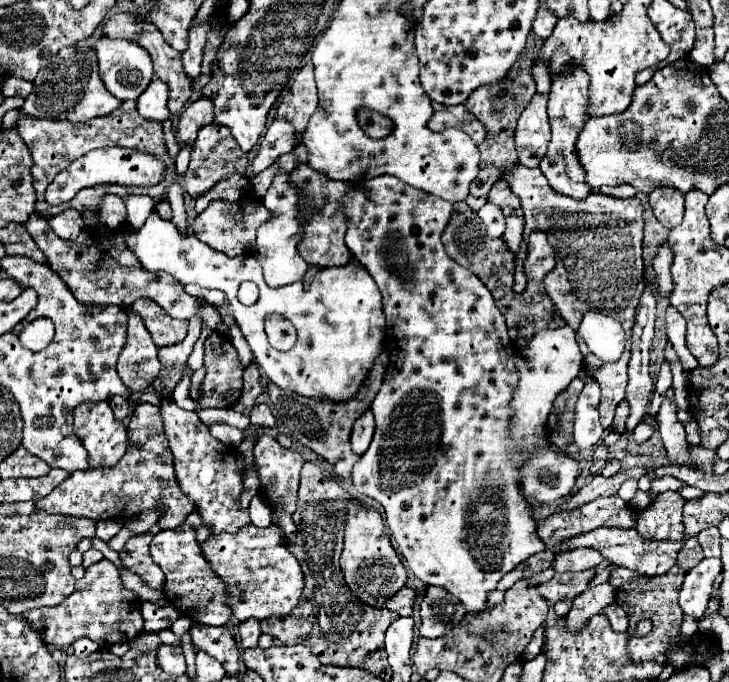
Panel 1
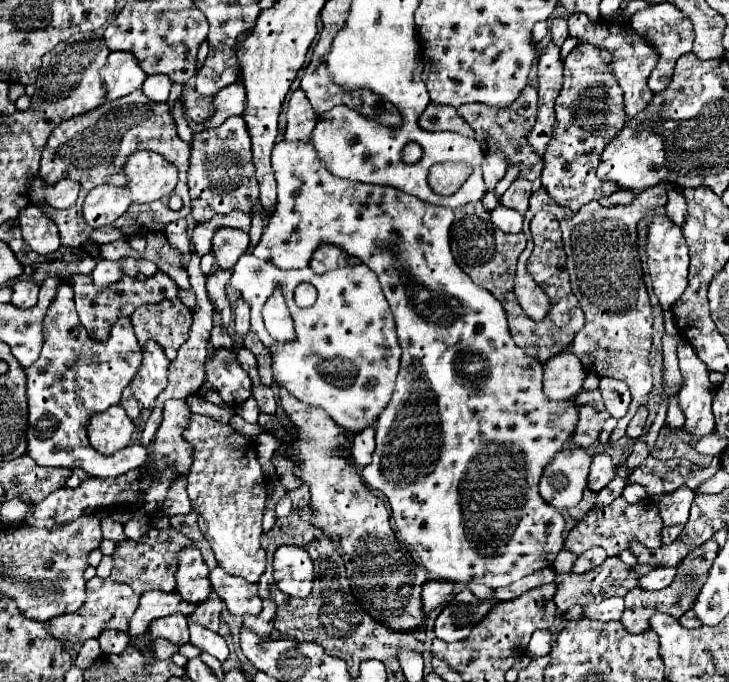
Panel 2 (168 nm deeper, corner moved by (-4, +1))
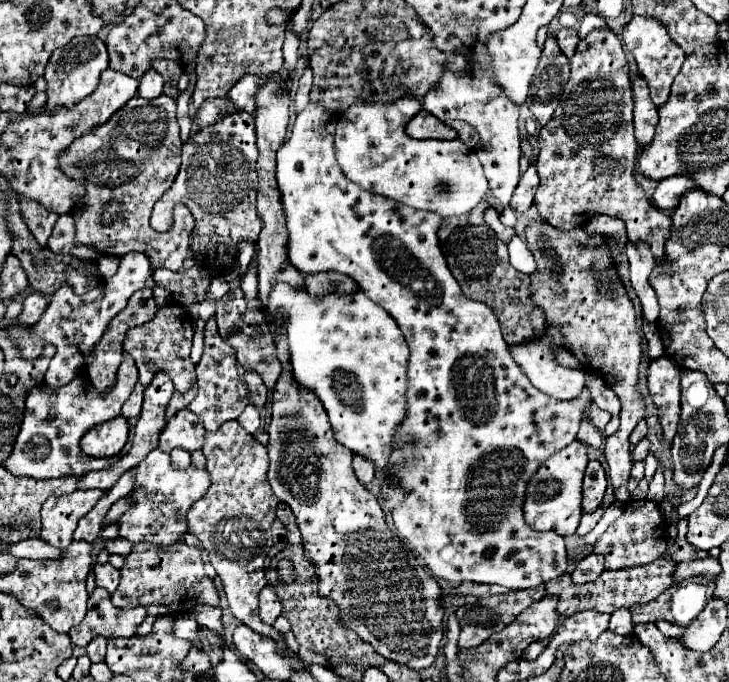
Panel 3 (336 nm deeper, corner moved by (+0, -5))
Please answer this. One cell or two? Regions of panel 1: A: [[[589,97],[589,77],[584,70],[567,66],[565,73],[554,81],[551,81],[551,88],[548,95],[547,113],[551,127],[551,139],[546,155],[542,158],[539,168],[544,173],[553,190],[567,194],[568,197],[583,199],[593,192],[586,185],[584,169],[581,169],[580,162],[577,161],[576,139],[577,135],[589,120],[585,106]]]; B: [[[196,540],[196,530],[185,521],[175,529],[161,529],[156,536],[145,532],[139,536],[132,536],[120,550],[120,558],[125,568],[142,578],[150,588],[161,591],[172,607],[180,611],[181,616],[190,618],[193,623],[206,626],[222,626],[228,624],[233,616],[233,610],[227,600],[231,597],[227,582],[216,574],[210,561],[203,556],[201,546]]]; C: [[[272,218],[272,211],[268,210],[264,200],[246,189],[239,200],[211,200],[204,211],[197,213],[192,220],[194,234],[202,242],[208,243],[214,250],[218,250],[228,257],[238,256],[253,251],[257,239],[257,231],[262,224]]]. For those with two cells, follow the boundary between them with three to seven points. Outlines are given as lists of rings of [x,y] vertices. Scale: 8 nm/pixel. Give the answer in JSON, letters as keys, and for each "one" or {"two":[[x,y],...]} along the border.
{"A":"one","B":{"two":[[153,536],[149,543],[148,553],[163,573],[164,580],[161,590]]},"C":"one"}

